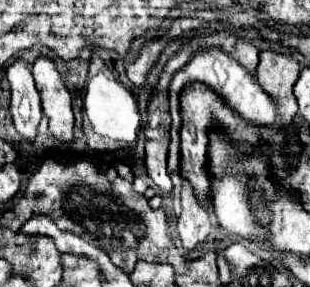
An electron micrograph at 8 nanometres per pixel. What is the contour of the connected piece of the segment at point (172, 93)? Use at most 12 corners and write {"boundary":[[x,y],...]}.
{"boundary":[[219,47],[193,53],[169,85],[173,201],[181,205],[179,93],[213,87],[253,125],[273,127],[277,103]]}

